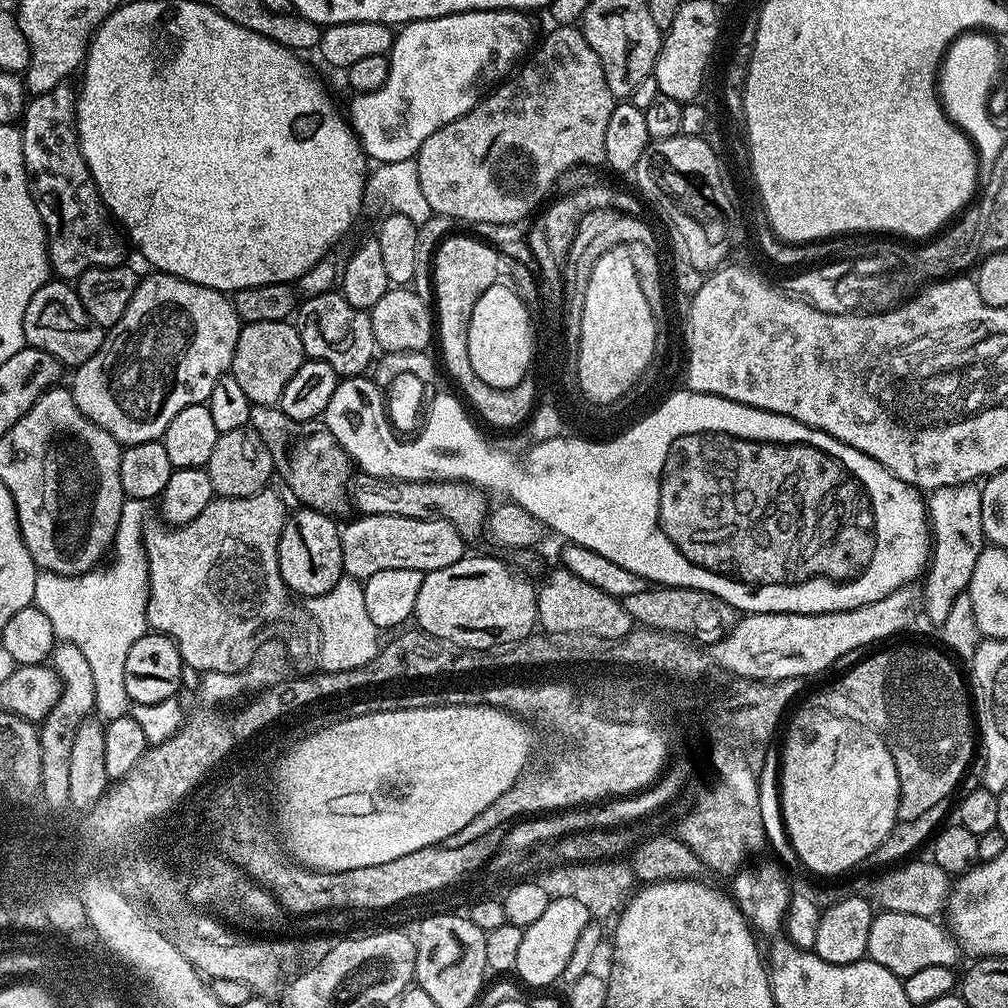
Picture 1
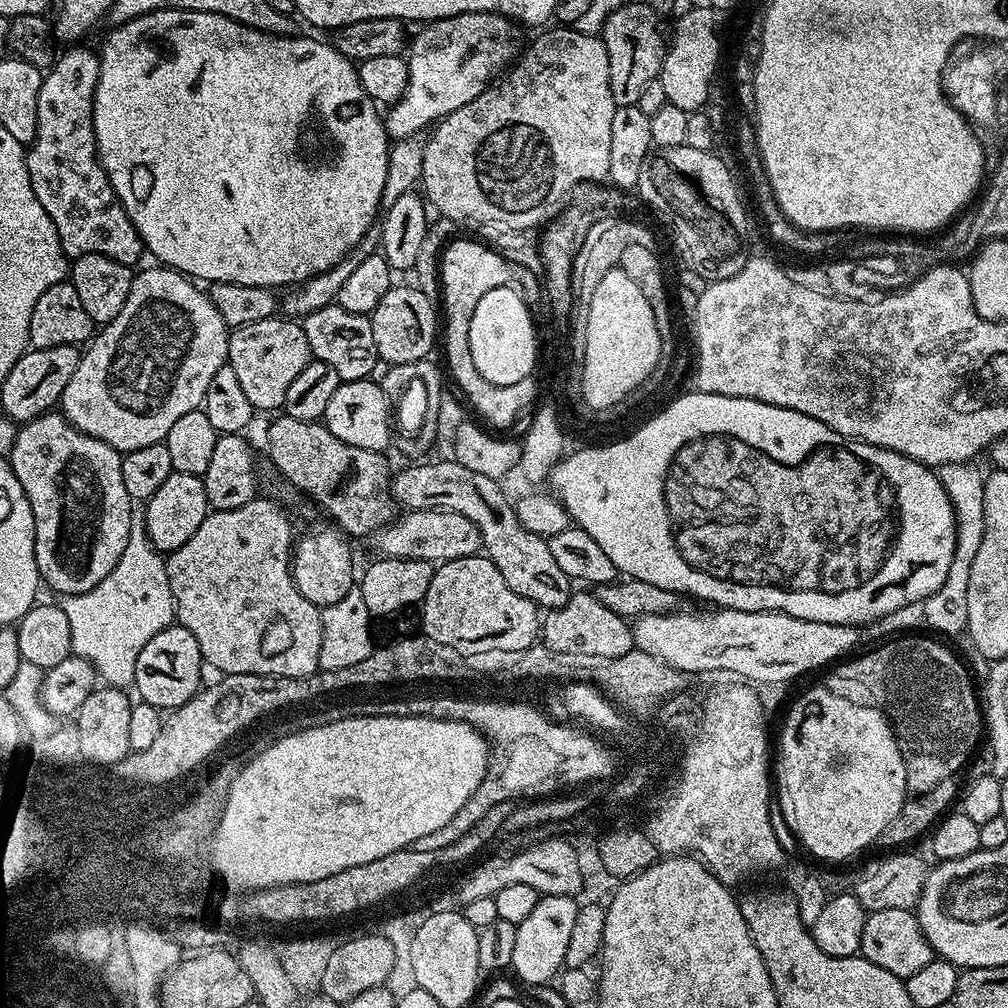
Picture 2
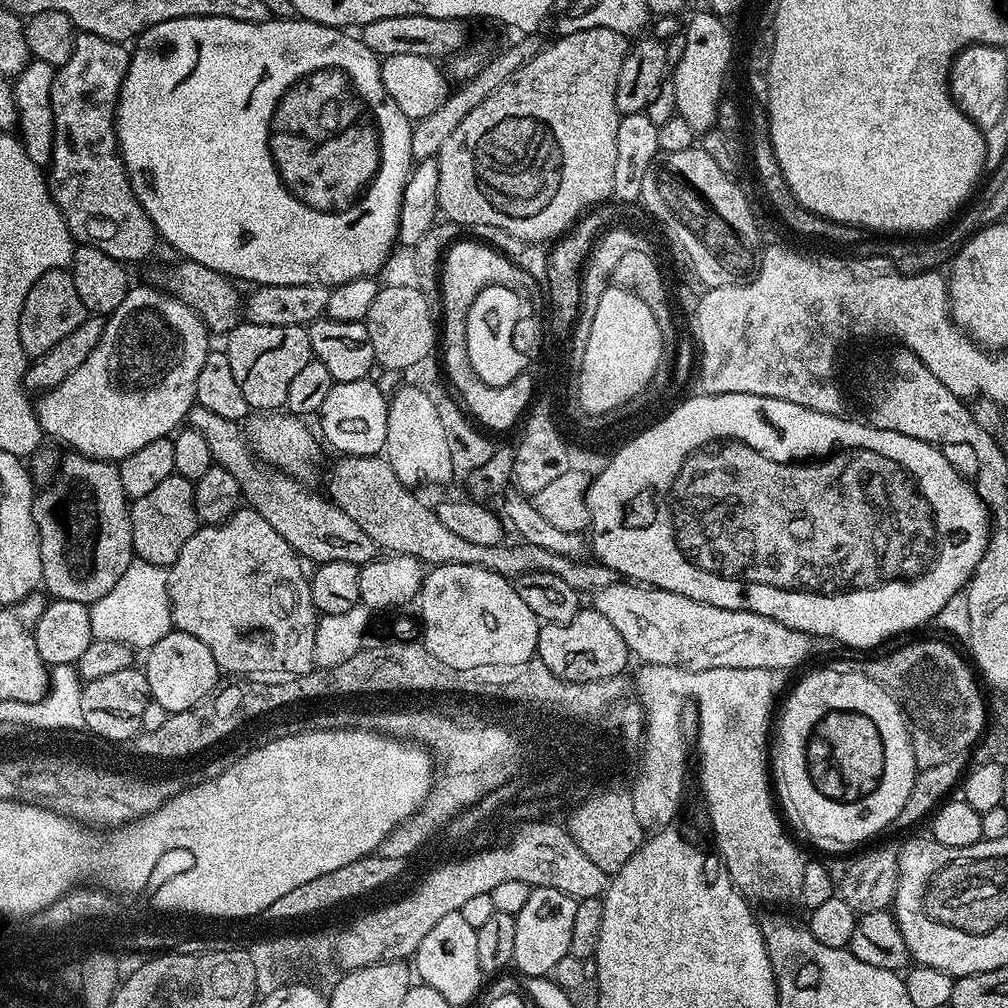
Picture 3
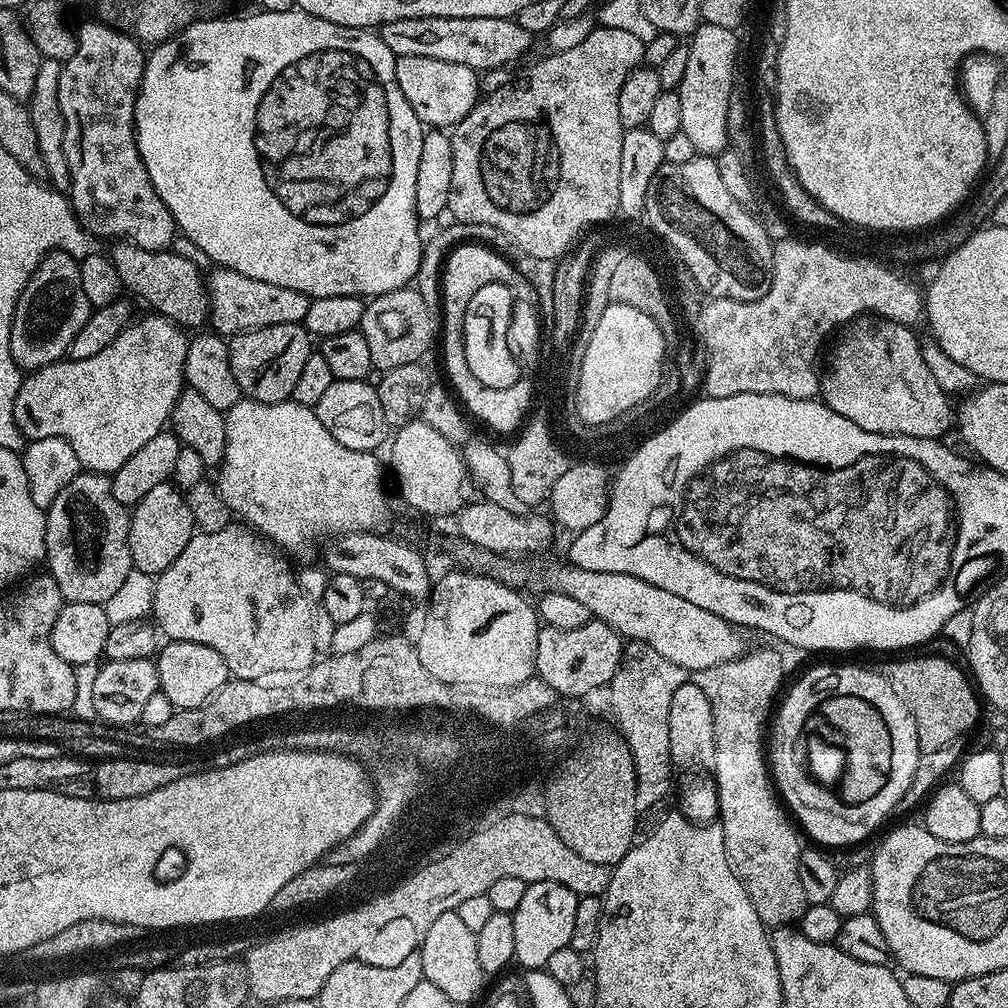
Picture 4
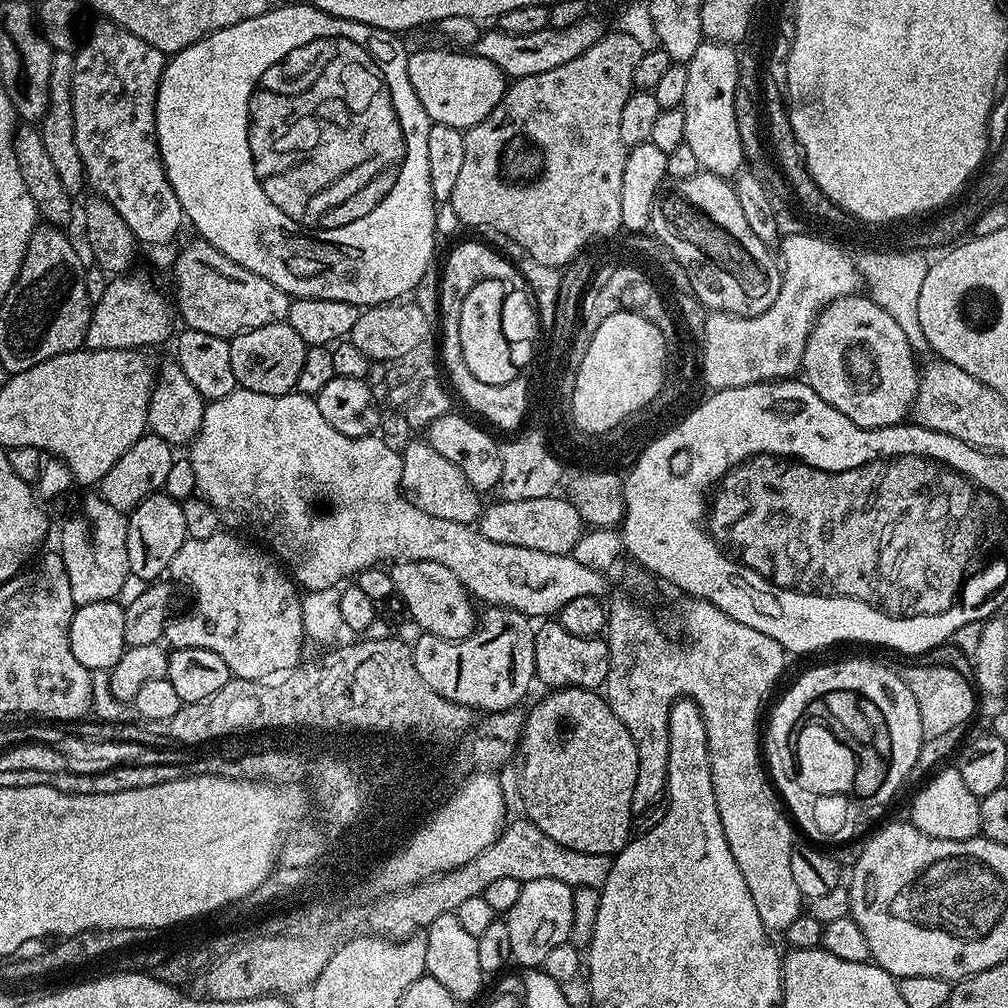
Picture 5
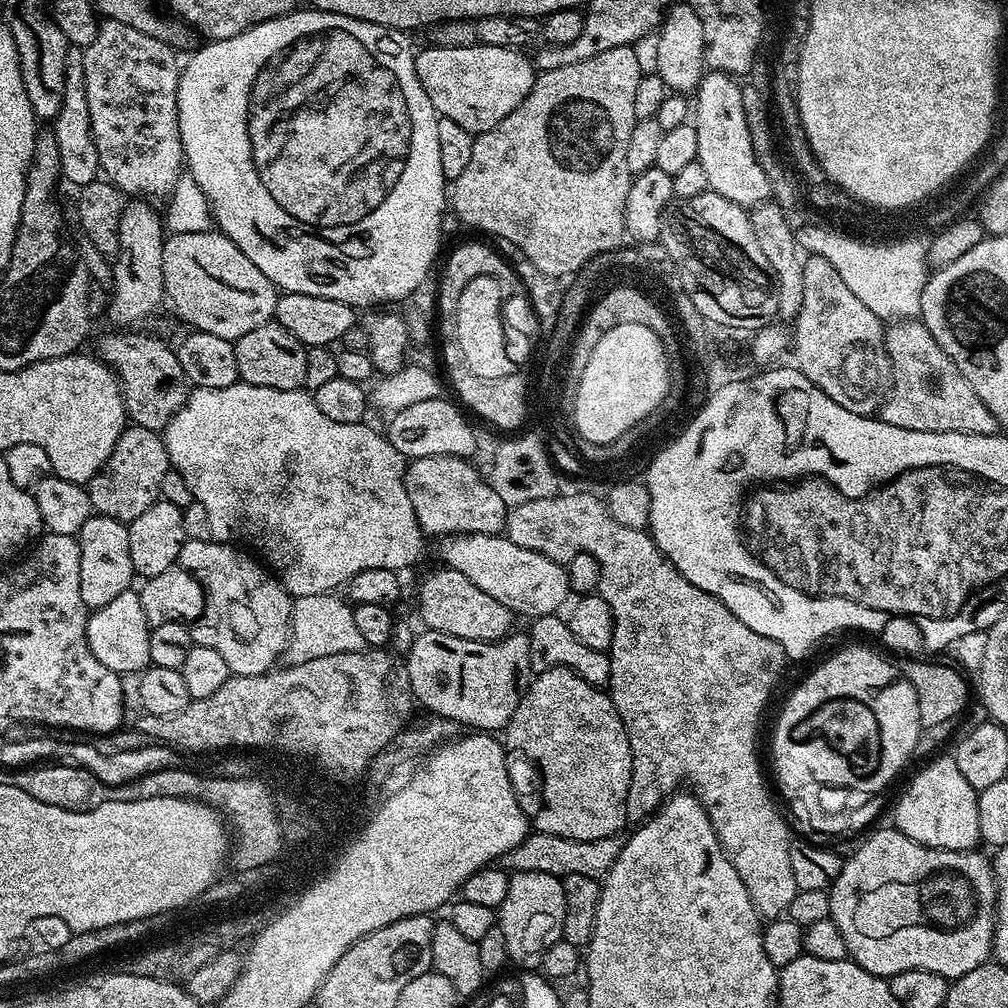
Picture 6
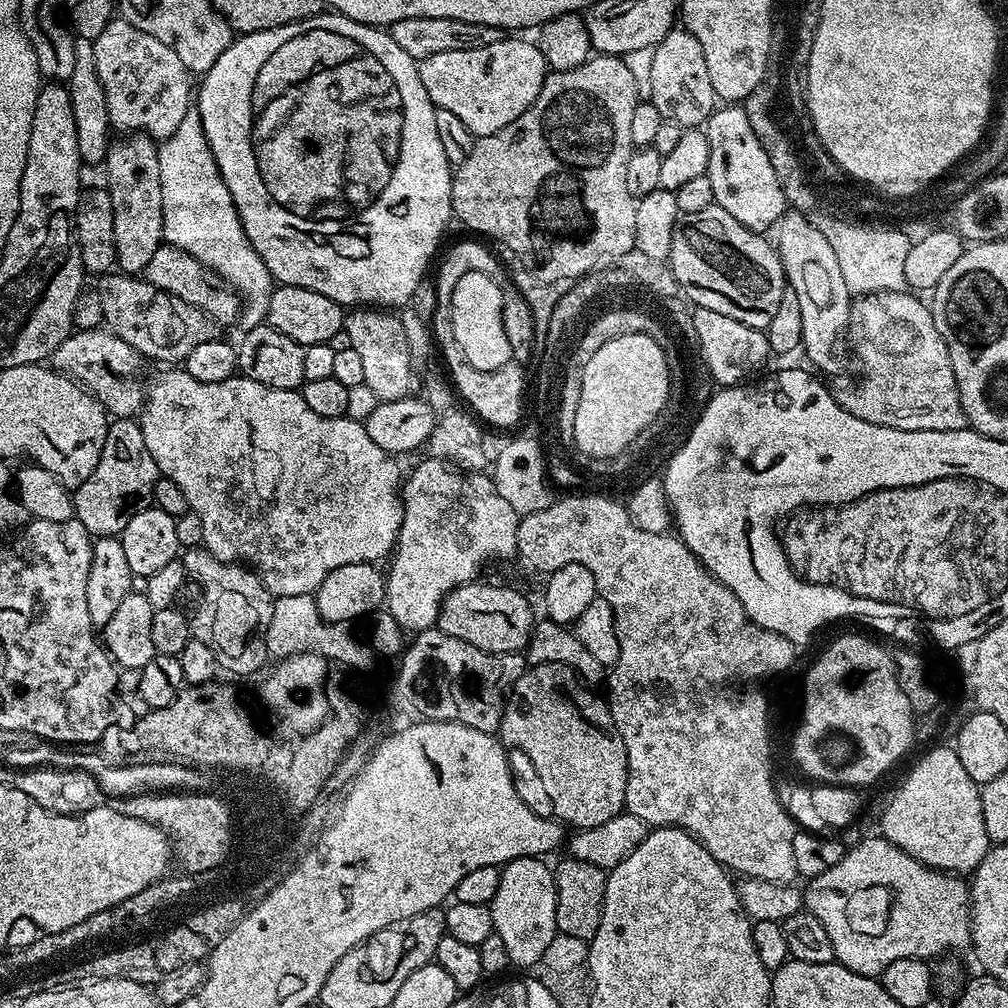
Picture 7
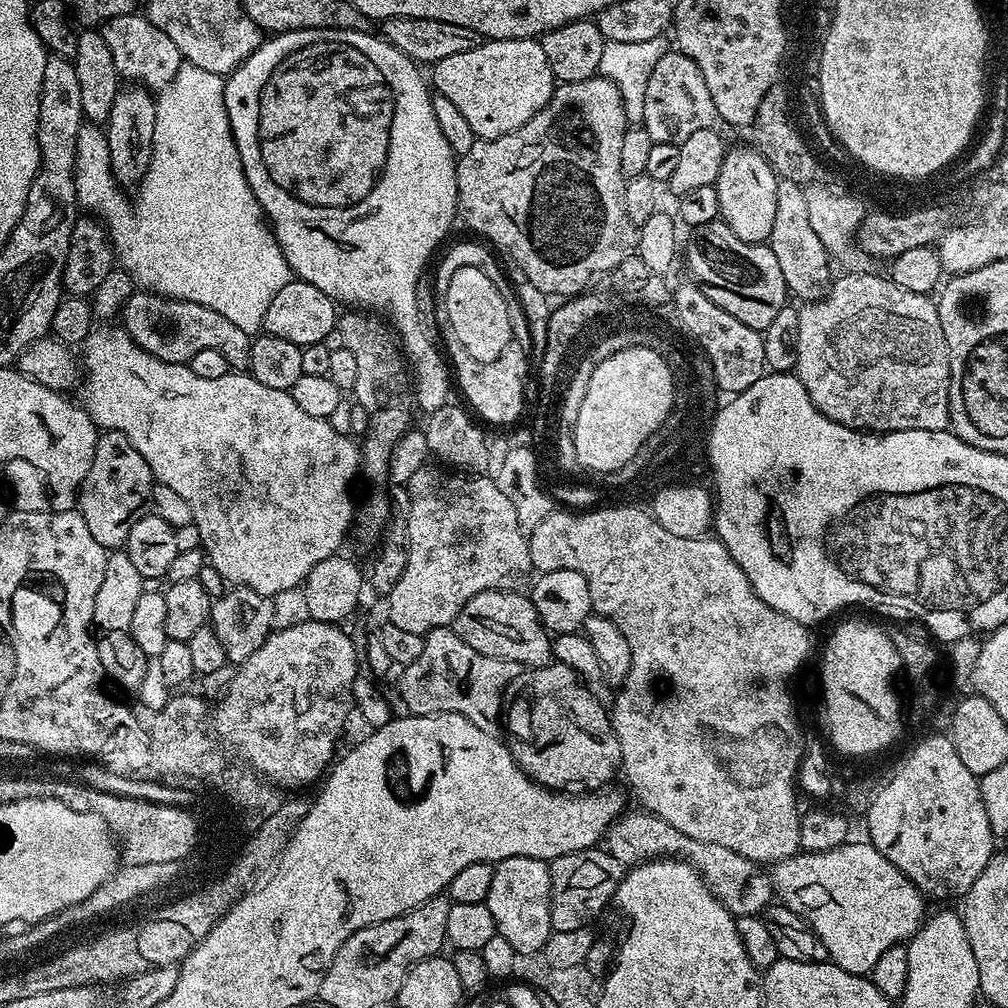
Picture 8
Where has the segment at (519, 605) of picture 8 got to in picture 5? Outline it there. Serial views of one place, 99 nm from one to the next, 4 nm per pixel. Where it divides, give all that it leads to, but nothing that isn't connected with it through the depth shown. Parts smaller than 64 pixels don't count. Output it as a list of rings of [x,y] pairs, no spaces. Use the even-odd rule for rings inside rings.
[[[402,560],[391,565],[393,593],[404,603],[414,623],[427,635],[443,640],[464,640],[478,627],[478,608],[466,586],[454,570],[442,562]]]

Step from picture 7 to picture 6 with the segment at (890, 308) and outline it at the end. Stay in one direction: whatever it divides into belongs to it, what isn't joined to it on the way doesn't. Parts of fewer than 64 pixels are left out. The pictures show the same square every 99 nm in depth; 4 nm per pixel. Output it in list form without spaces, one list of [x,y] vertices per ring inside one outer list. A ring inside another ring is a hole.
[[[898,319],[889,323],[884,345],[892,363],[892,387],[880,405],[879,419],[890,422],[890,426],[902,426],[902,430],[997,435],[994,414],[986,410],[982,398],[974,394],[974,386],[962,378],[958,366],[954,366],[942,346],[934,342],[934,334],[926,330],[923,320]]]

